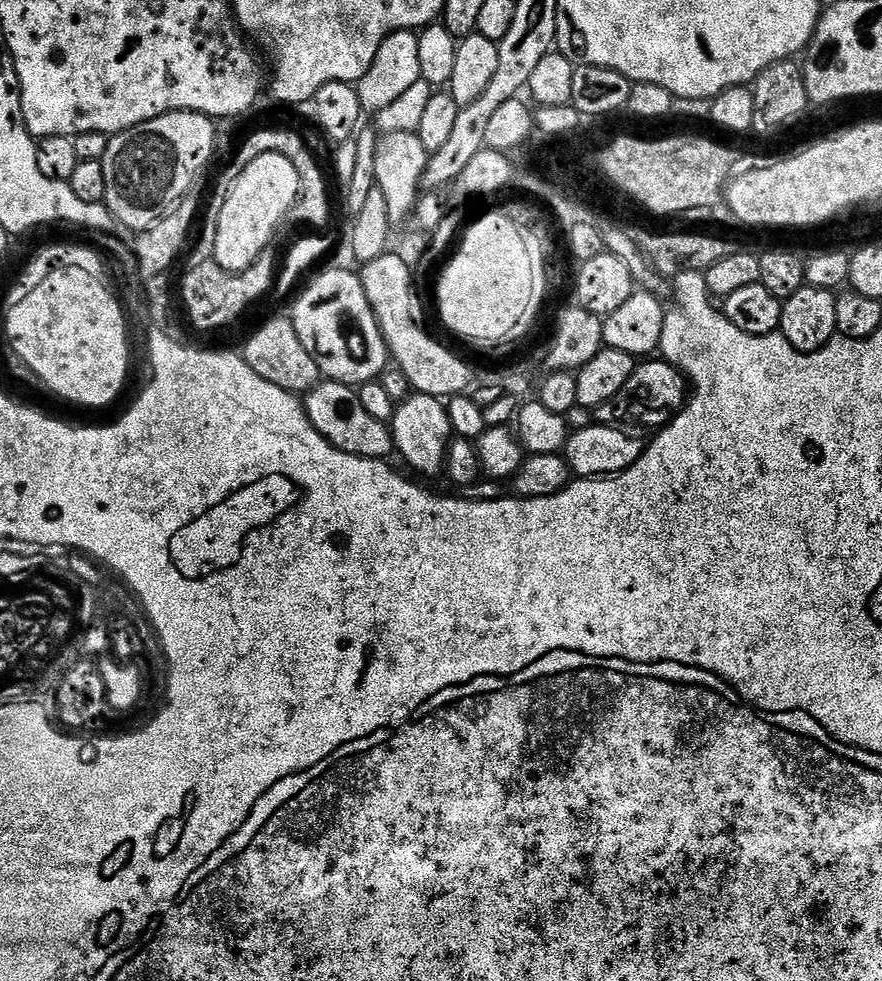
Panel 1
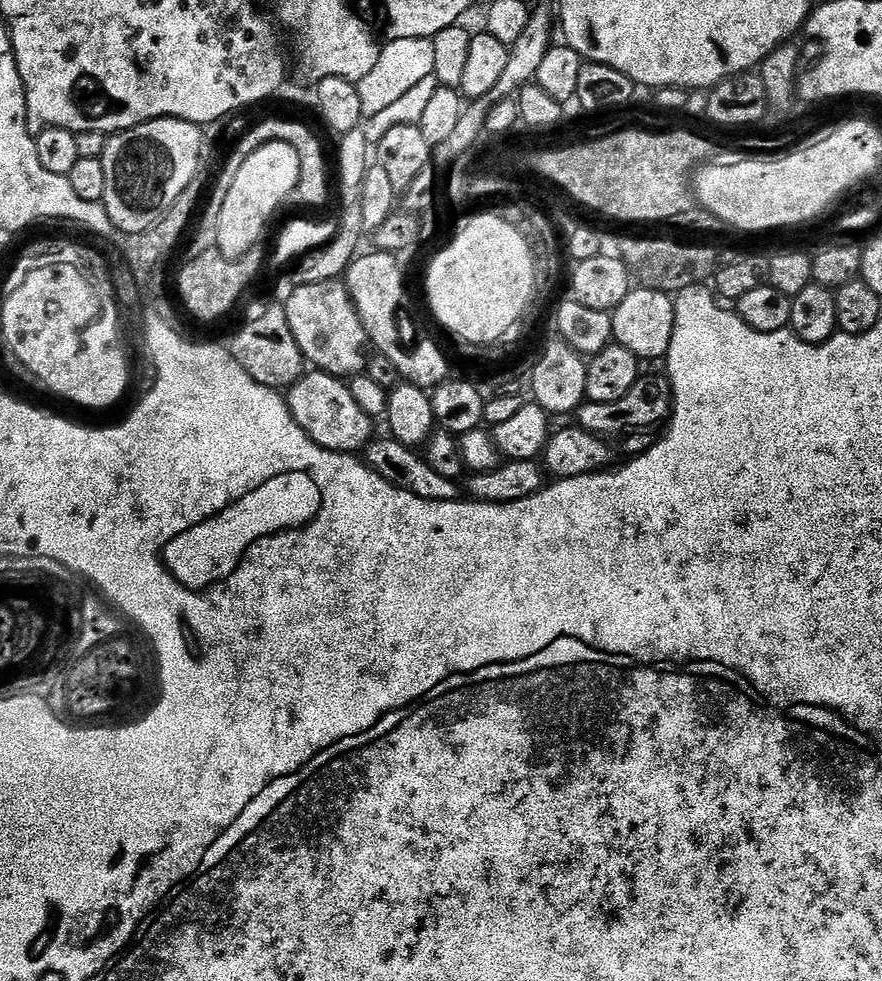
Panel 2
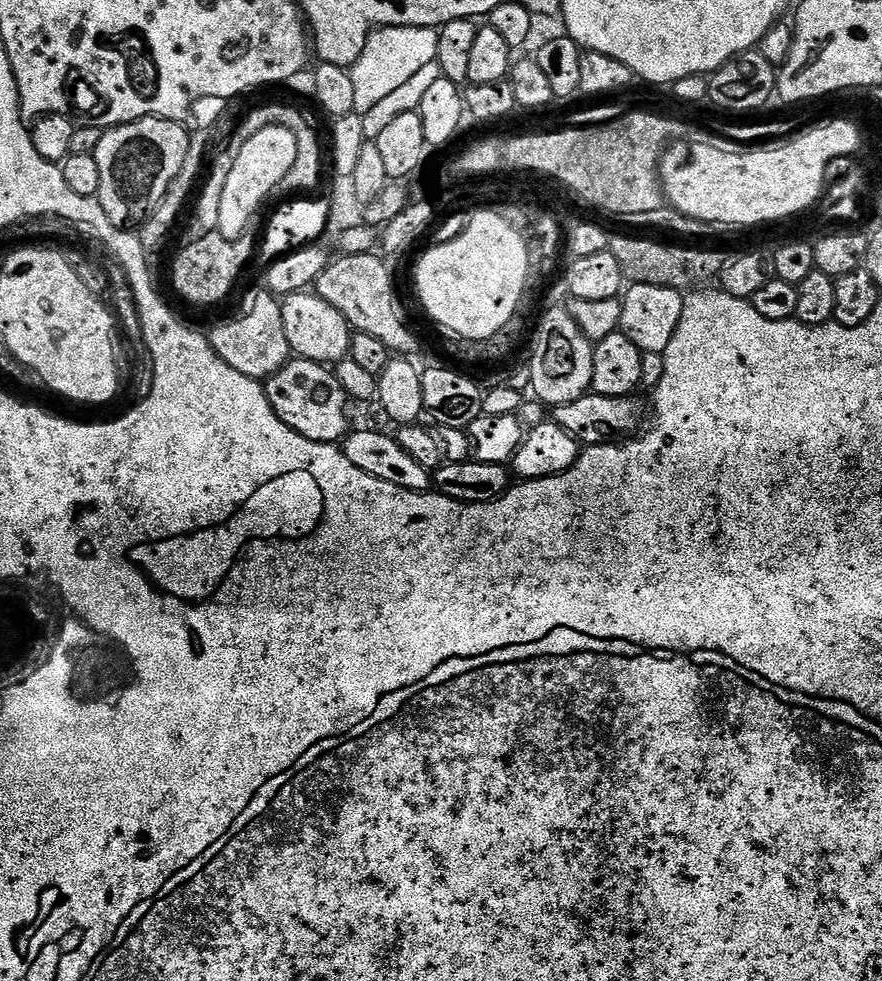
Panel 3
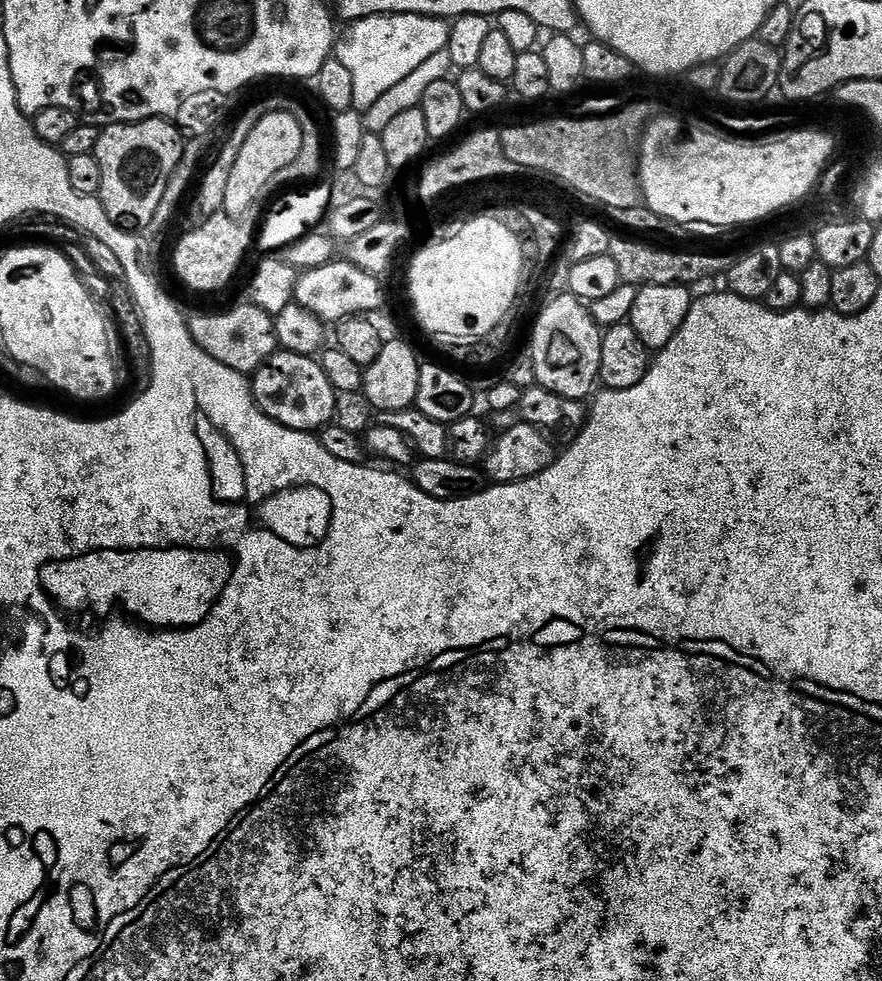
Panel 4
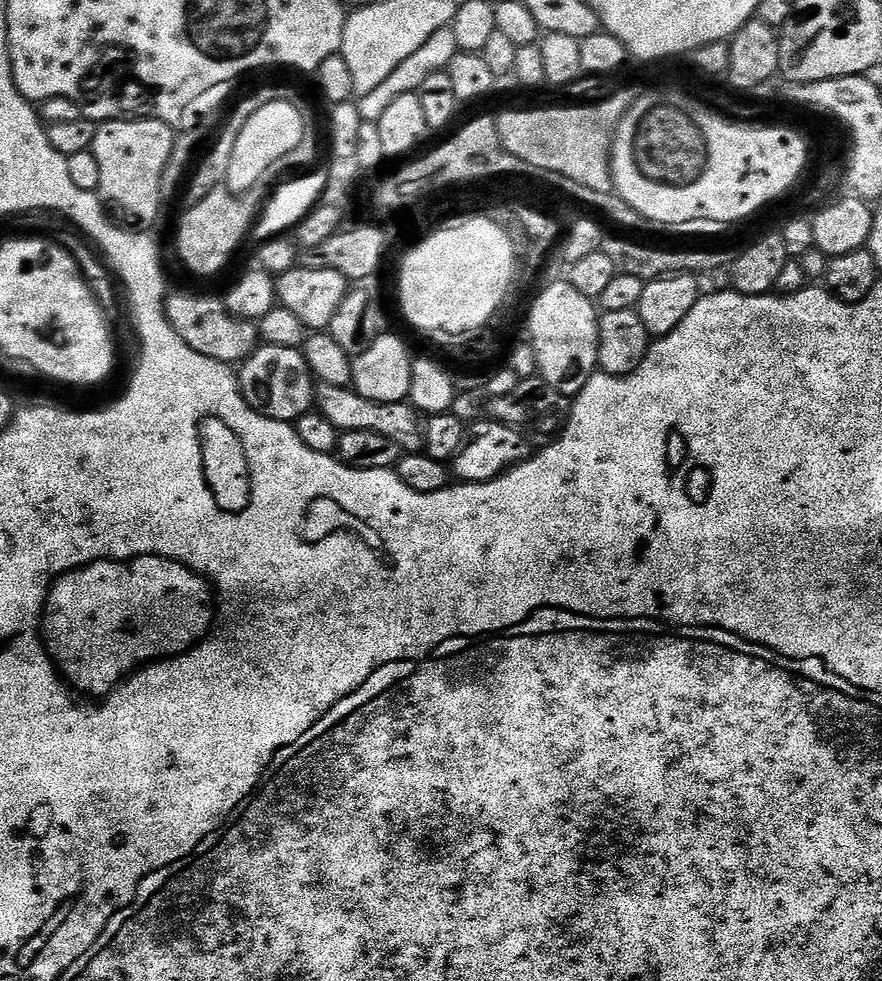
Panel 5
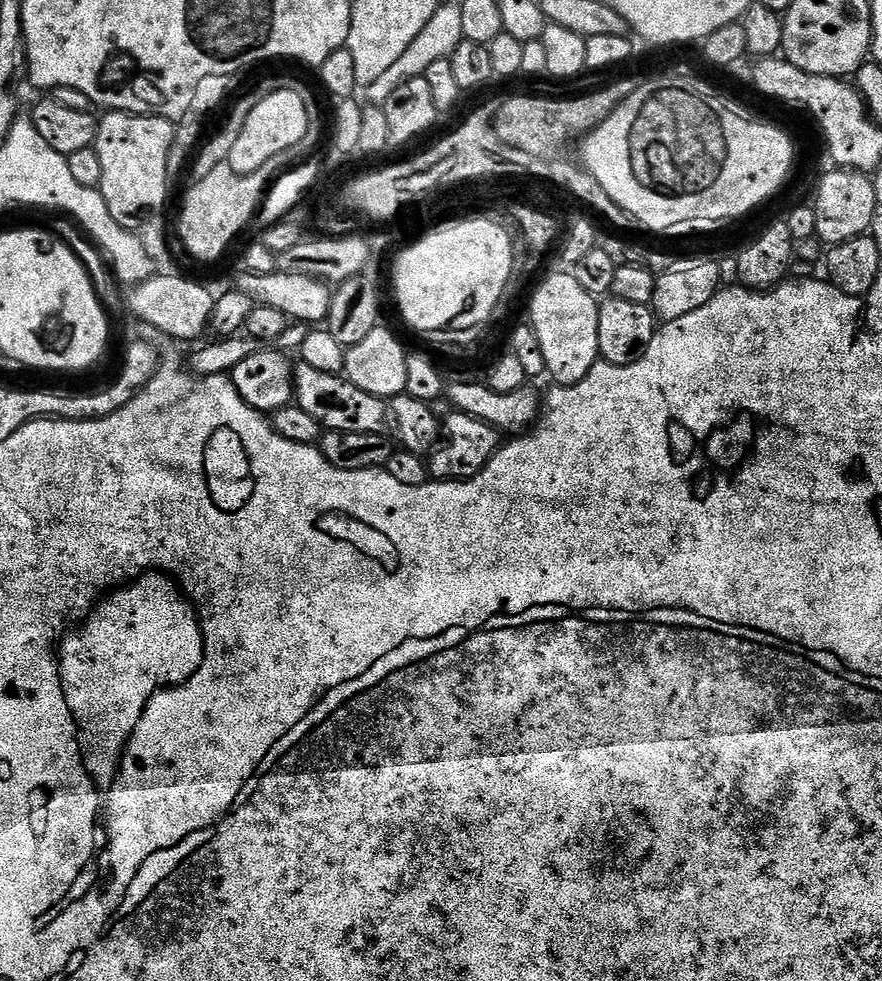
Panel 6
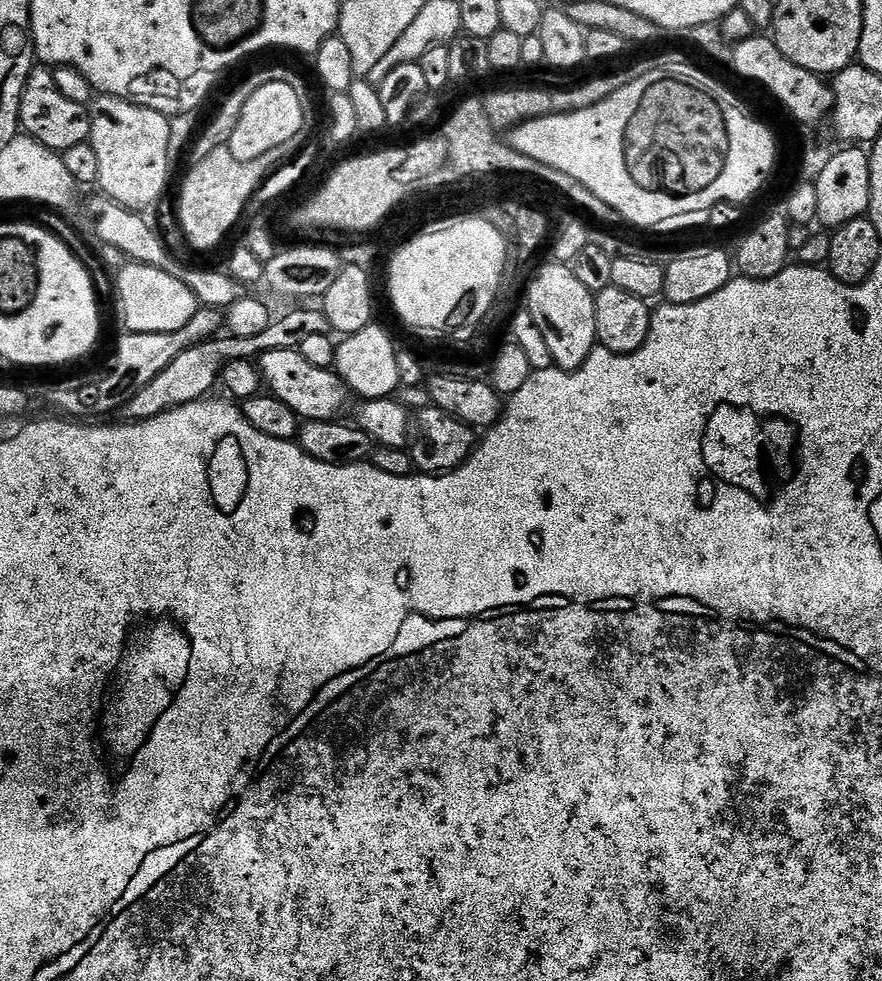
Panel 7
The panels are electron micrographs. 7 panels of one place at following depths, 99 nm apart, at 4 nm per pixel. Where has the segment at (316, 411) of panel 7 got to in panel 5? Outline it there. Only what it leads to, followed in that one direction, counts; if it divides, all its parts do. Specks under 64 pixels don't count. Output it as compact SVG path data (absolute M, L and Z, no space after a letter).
M320 384L316 390L315 407L340 432L350 430L370 430L374 434L383 434L398 442L401 453L424 452L424 425L421 413L408 402L374 402L370 398L362 398L351 387L326 386Z

